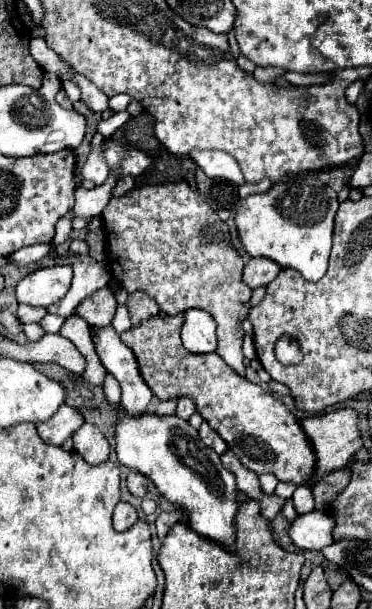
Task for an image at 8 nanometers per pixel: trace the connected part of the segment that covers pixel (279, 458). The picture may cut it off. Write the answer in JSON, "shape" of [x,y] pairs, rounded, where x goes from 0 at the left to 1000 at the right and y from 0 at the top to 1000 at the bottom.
{"shape":[[[444,512],[379,529],[374,535],[341,542],[325,548],[331,565],[341,565],[374,594],[374,608],[384,624],[401,631],[401,637],[411,640],[411,647],[427,657],[449,657],[449,654],[487,654],[487,650],[508,650],[524,657],[530,663],[530,677],[562,693],[562,700],[610,726],[610,732],[632,742],[632,749],[653,759],[659,768],[680,772],[685,778],[712,778],[728,775],[745,782],[745,788],[755,791],[782,791],[793,798],[825,798],[831,788],[847,785],[847,739],[825,719],[825,713],[815,709],[804,690],[772,673],[772,667],[739,654],[723,640],[712,640],[707,634],[691,634],[680,627],[669,627],[664,621],[642,617],[626,604],[616,604],[589,581],[519,581],[508,578],[492,565],[487,565],[487,529],[492,519],[449,519]]]}

